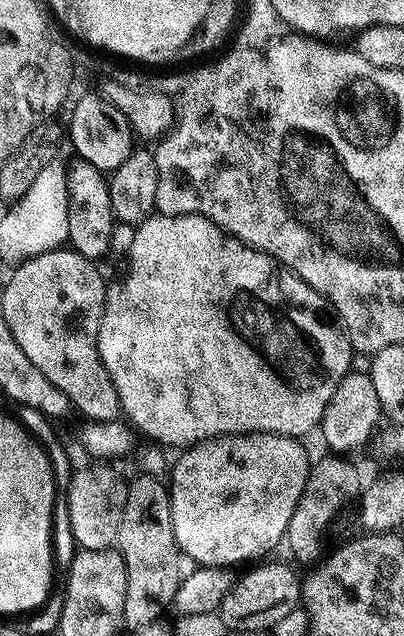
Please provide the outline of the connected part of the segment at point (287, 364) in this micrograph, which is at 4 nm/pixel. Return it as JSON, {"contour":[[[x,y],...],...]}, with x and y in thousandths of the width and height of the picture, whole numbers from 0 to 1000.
{"contour":[[[386,335],[332,357],[324,388],[314,393],[314,426],[265,451],[265,470],[250,497],[245,524],[245,558],[280,610],[290,610],[295,643],[312,662],[347,684],[403,704],[443,701],[460,704],[490,695],[515,695],[522,689],[547,689],[557,682],[693,682],[708,689],[748,690],[770,675],[787,671],[800,649],[834,607],[874,582],[874,552],[859,527],[834,511],[809,473],[755,440],[745,440],[708,418],[691,417],[663,399],[649,399],[624,387],[589,381],[584,374],[552,366],[515,343],[495,336],[458,340],[408,340]]]}

